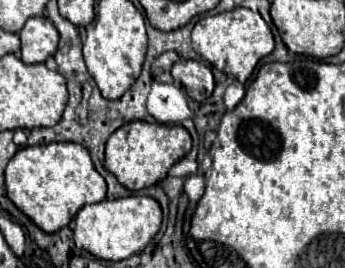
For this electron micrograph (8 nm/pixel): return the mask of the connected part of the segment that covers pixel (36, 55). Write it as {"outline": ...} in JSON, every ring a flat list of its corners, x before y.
{"outline":[[45,16,29,18,21,30,21,60,25,64,45,62,47,56,53,56,59,42,59,32]]}

